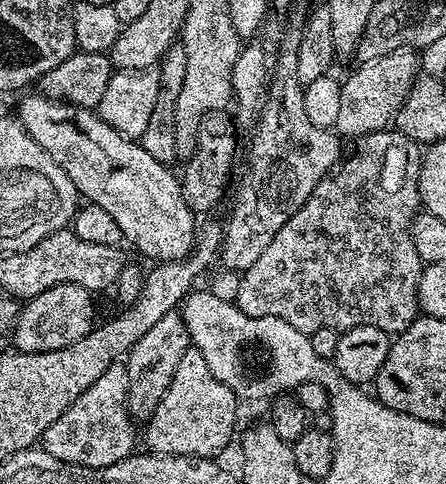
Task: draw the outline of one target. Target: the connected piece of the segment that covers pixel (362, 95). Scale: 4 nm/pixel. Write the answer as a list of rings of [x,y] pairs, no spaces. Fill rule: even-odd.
[[[401,48],[392,54],[384,54],[384,58],[372,58],[357,65],[359,68],[347,80],[341,81],[340,111],[337,114],[333,131],[339,137],[354,136],[361,138],[372,132],[383,131],[393,121],[394,115],[400,110],[404,98],[408,98],[408,90],[412,90],[415,80],[420,75],[420,56],[417,51]]]

